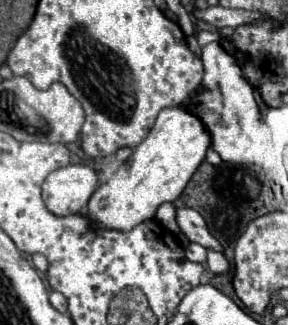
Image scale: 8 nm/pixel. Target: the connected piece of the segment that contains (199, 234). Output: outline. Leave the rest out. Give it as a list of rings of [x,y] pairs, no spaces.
[[[180,207],[178,209],[178,225],[182,229],[182,233],[194,241],[194,243],[200,243],[202,247],[206,249],[212,249],[212,251],[224,251],[224,247],[220,245],[220,241],[216,241],[216,237],[212,237],[212,233],[208,231],[206,227],[206,221],[200,217],[200,213],[196,213],[194,209],[188,209],[188,207]]]

